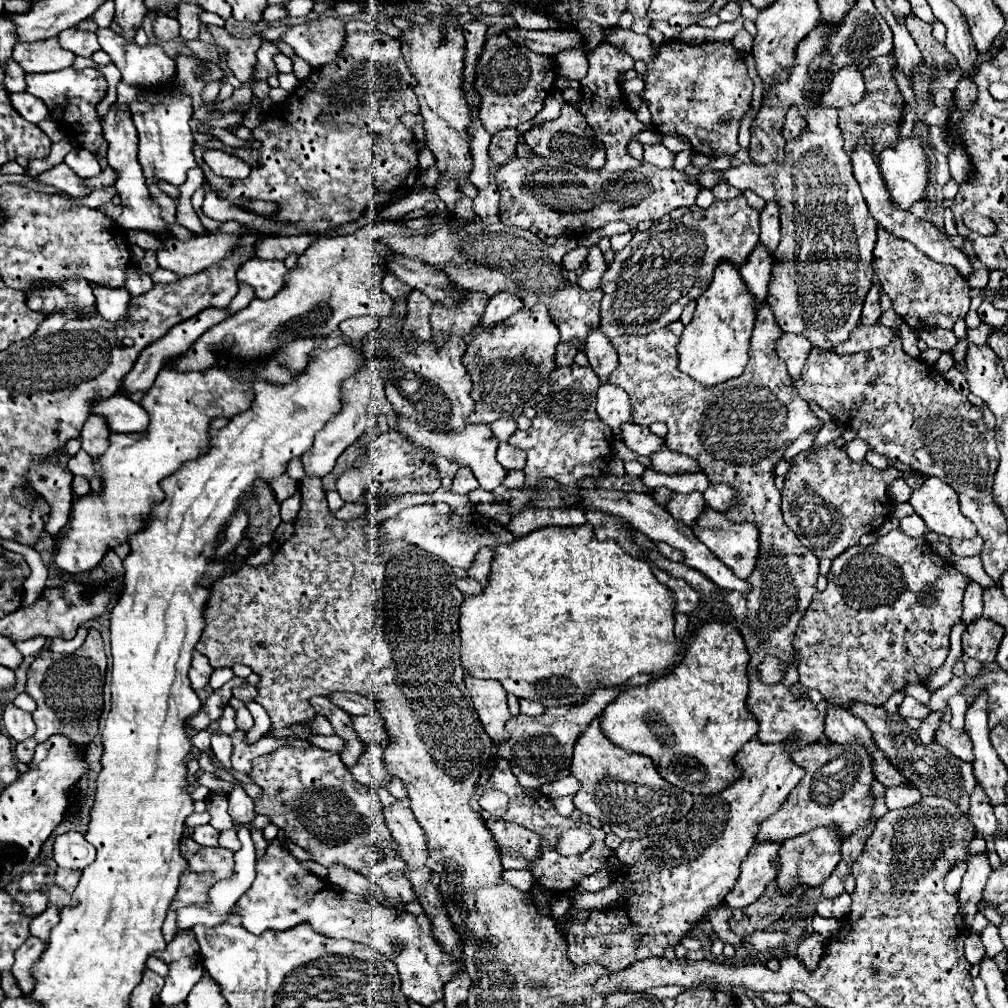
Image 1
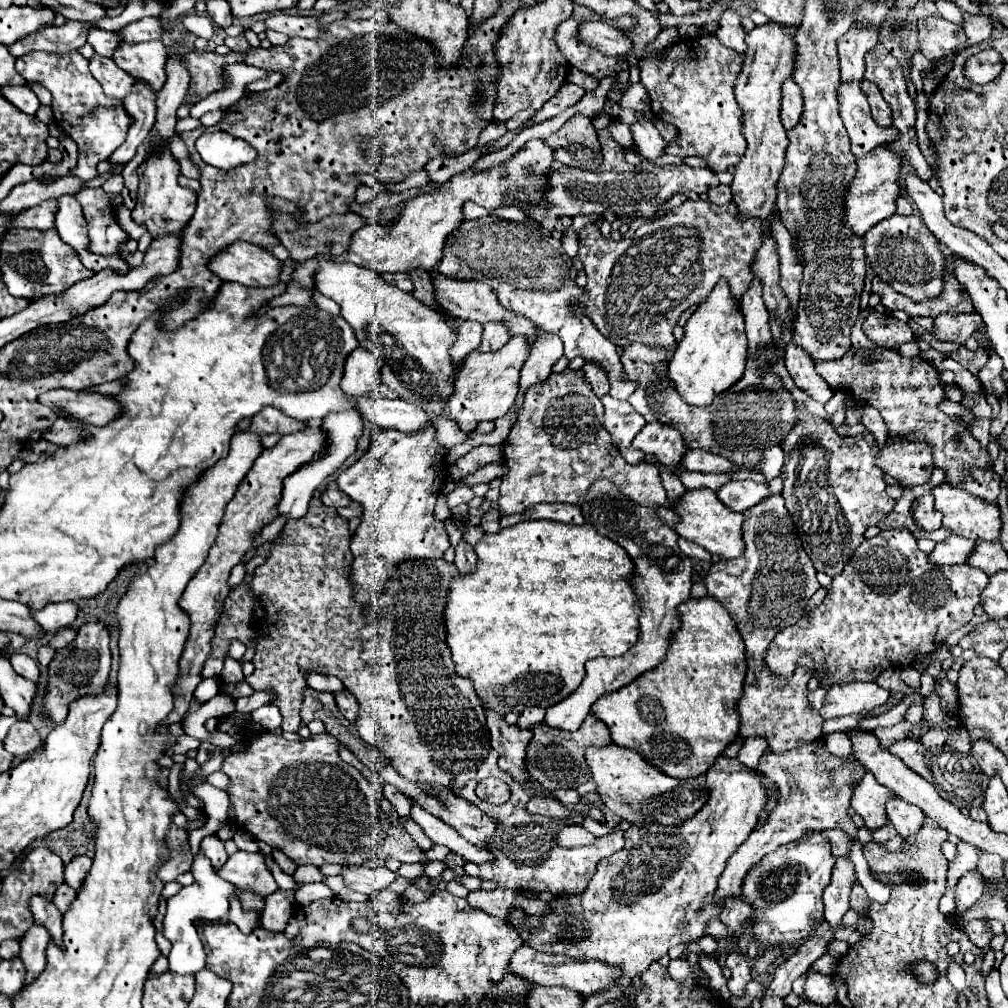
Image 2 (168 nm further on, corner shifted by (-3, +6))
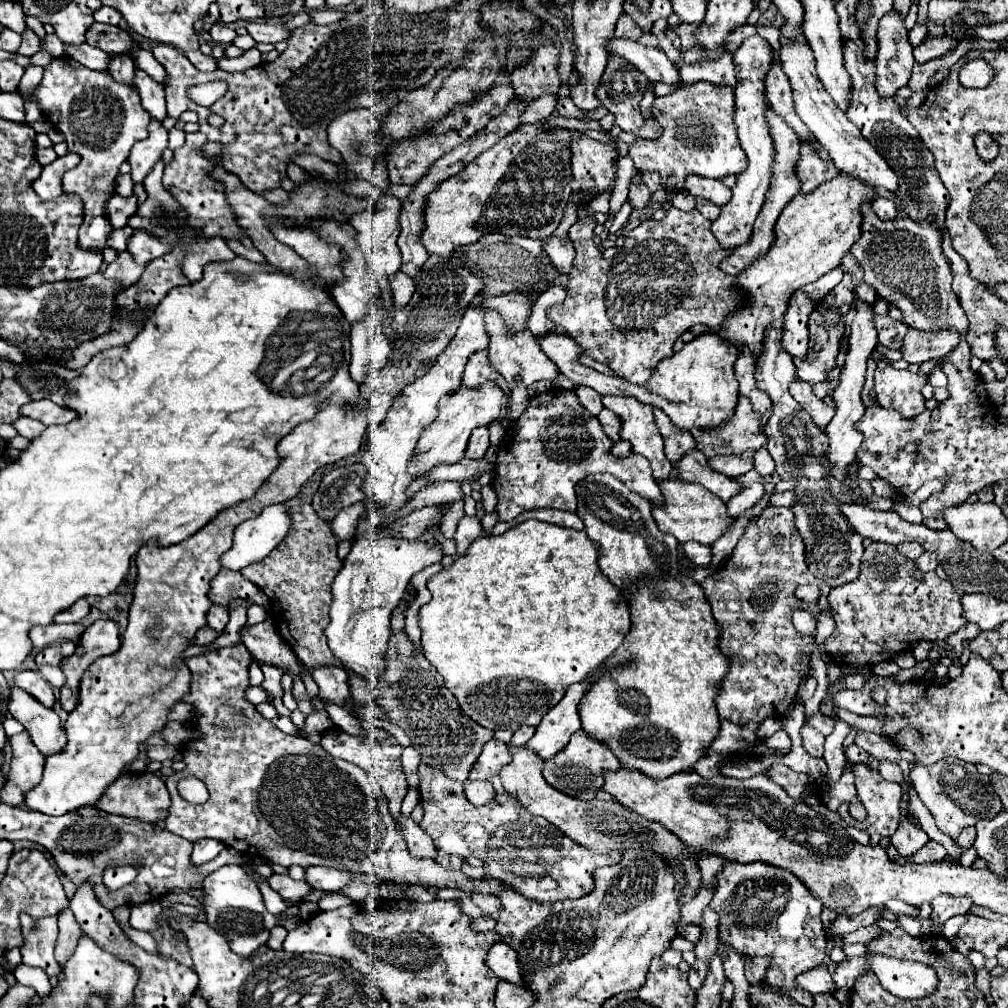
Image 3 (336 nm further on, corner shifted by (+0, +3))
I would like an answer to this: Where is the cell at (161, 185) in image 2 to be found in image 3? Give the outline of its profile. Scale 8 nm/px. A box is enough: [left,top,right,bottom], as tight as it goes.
[127,229,171,265]

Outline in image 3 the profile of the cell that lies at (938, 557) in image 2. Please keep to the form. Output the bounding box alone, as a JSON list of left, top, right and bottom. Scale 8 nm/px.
[915,551,939,573]

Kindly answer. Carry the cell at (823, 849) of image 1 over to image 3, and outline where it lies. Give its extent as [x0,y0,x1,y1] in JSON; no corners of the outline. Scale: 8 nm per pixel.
[709,861,827,989]

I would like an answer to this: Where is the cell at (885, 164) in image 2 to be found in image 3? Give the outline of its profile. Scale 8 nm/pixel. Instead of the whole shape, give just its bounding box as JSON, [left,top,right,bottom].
[719,175,877,355]

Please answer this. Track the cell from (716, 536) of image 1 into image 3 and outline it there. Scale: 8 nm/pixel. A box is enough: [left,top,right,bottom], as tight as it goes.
[653,479,735,545]

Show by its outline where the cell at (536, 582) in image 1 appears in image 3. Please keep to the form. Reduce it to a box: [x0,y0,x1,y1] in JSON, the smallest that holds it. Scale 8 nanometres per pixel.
[419,521,631,731]

